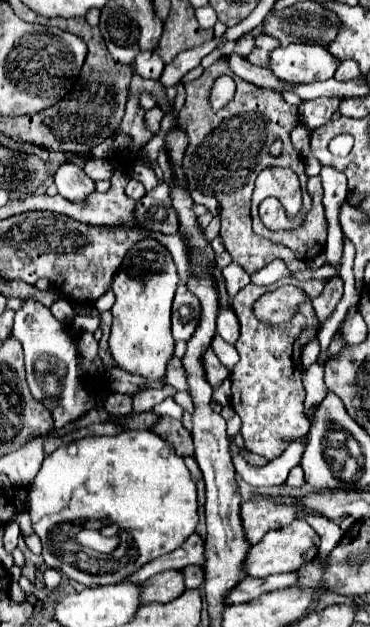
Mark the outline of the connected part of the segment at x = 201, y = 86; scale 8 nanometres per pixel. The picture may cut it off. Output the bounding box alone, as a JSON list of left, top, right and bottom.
[178,56,312,274]

